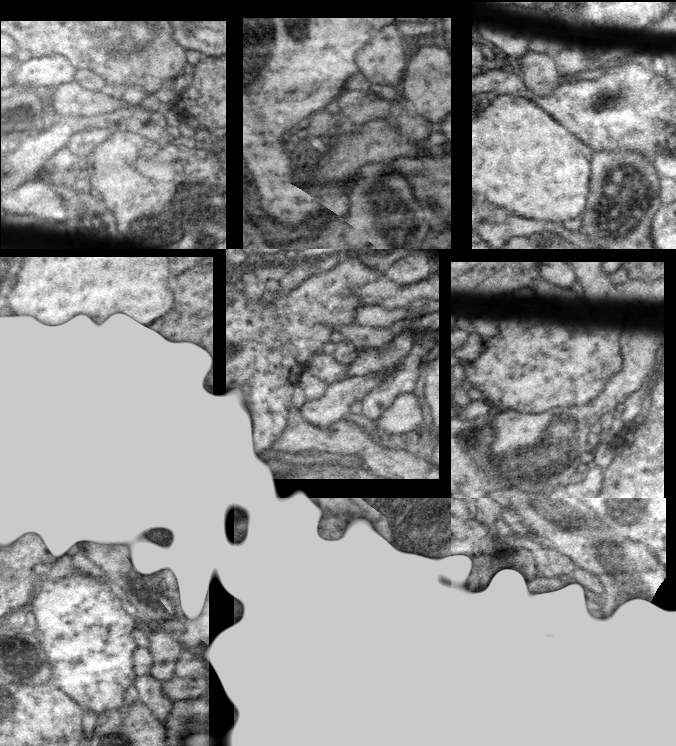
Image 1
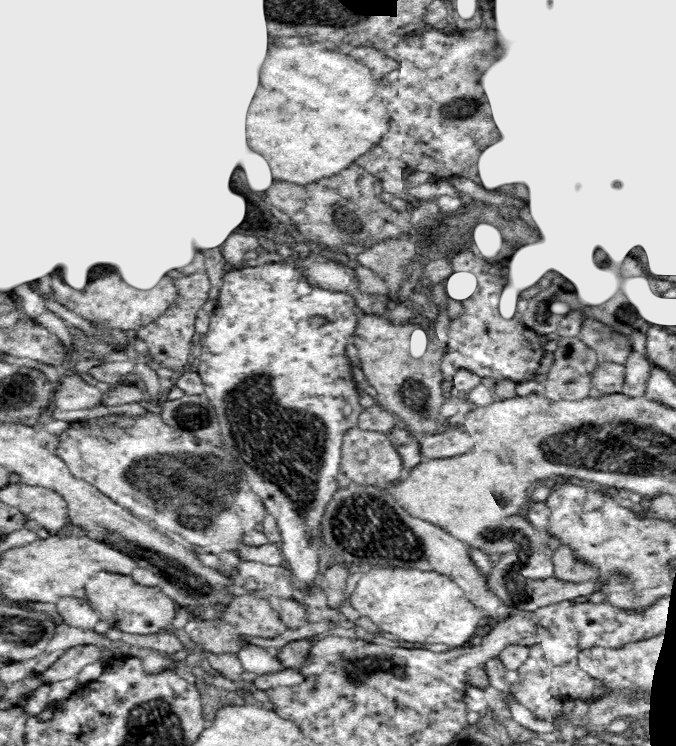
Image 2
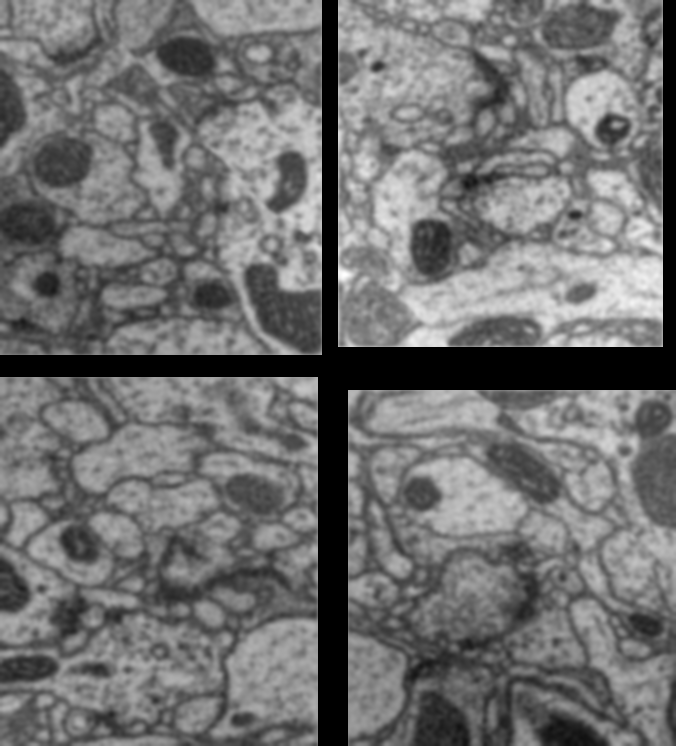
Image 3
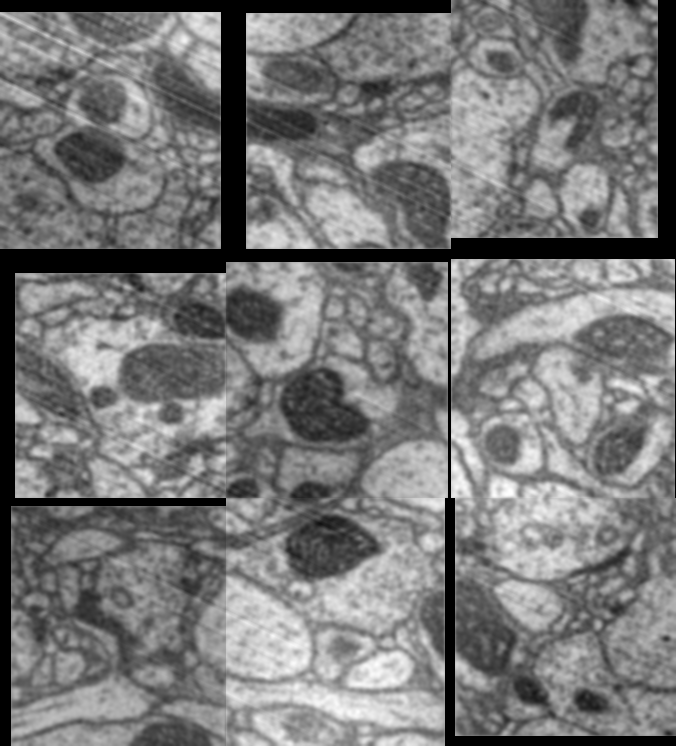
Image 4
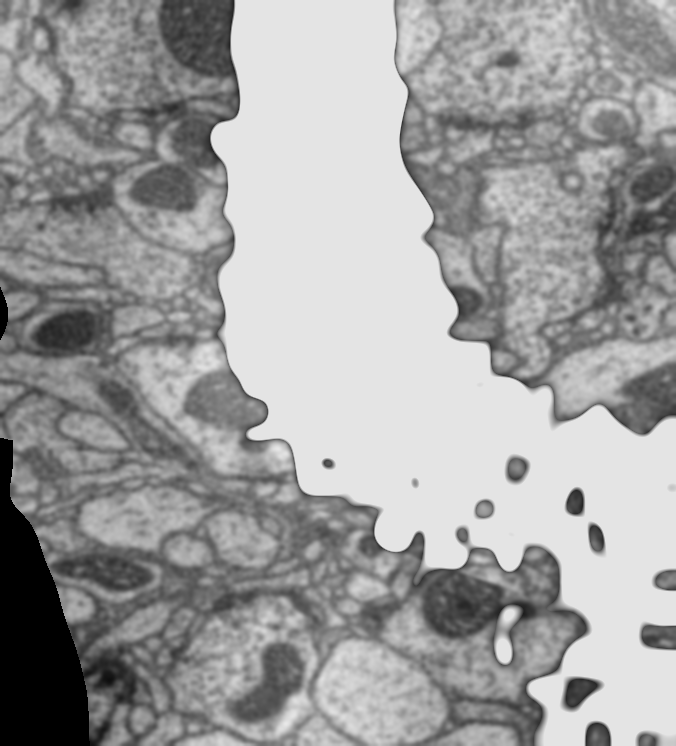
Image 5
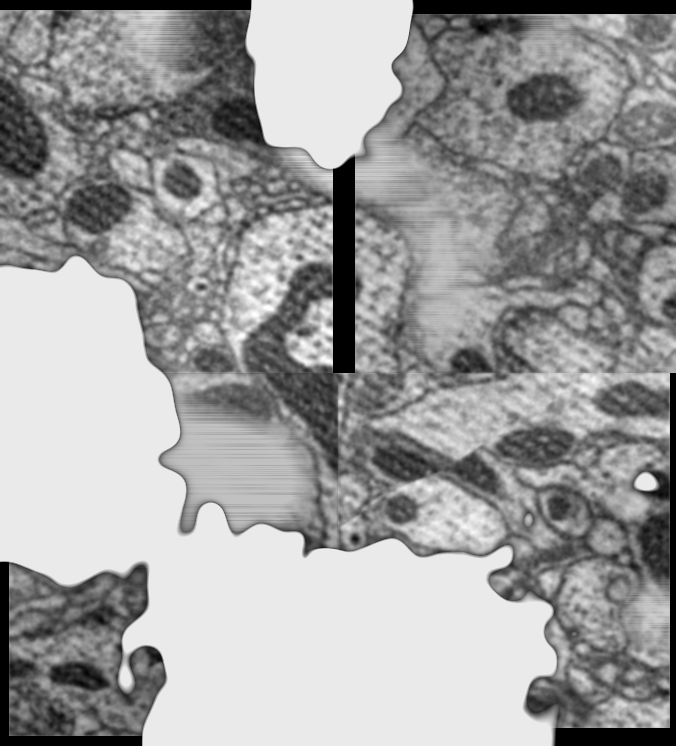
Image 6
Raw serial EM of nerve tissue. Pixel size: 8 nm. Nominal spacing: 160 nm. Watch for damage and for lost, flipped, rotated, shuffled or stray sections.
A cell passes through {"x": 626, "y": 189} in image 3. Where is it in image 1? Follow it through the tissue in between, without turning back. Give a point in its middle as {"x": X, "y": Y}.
{"x": 383, "y": 60}

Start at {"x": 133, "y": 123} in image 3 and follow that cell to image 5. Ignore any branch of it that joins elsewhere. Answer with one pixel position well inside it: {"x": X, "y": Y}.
{"x": 134, "y": 135}

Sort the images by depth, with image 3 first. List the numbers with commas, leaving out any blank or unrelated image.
3, 6, 2, 5, 4, 1

